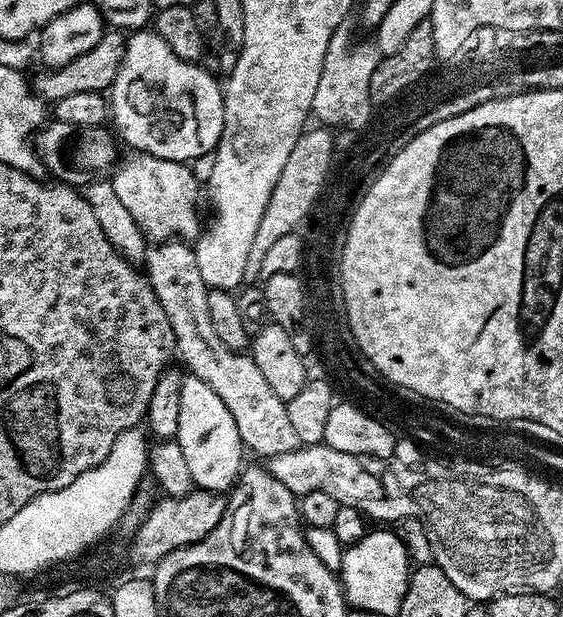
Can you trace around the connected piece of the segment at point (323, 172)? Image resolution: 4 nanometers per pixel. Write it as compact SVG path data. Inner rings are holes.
M325 126L310 127L301 133L299 141L291 150L279 179L275 182L275 189L271 192L271 201L268 202L267 210L255 232L254 241L251 242L247 253L246 267L241 279L244 287L254 287L262 281L262 268L264 256L272 247L276 239L283 238L285 234L296 231L307 219L310 212L316 207L319 194L323 186L328 183L333 160L334 133ZM333 135L333 136L332 136Z

